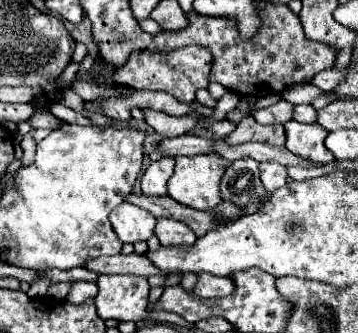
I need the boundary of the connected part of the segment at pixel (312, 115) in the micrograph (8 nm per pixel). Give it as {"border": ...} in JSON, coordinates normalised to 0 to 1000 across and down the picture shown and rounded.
{"border":[[[824,315],[824,363],[880,369],[885,363],[885,333],[869,315]]]}

